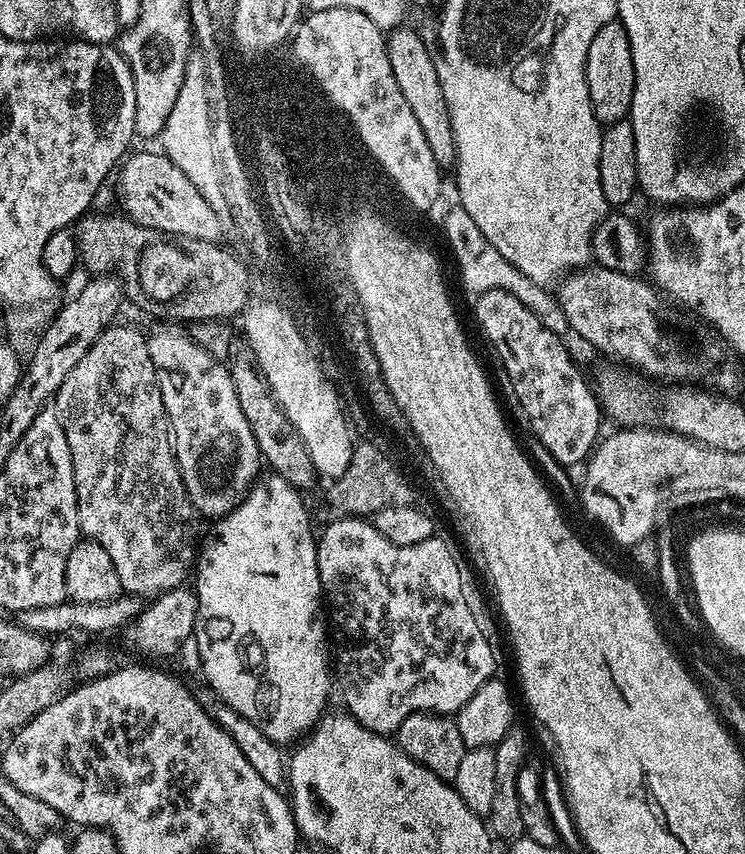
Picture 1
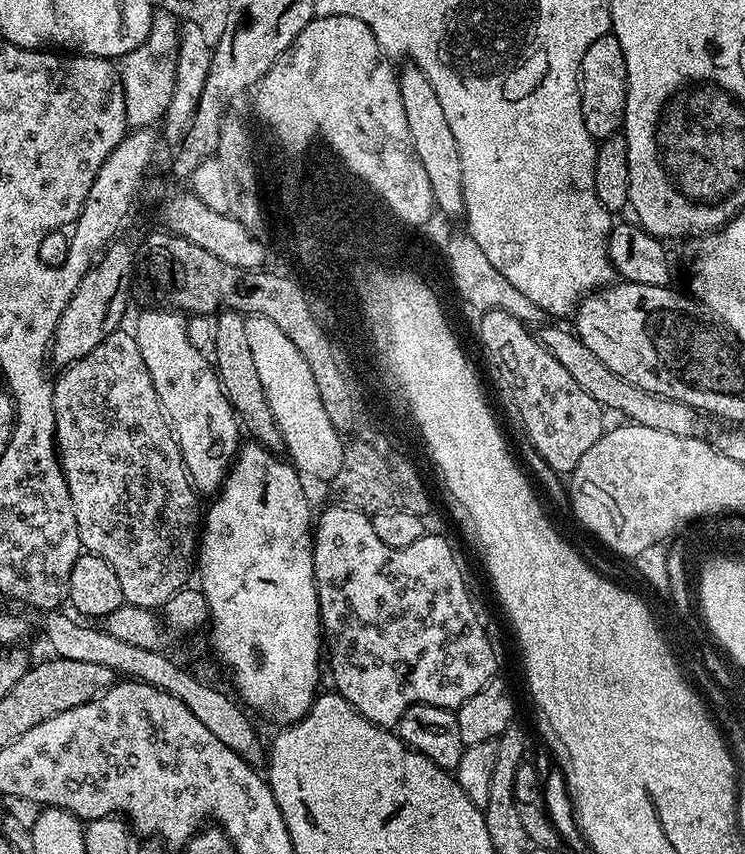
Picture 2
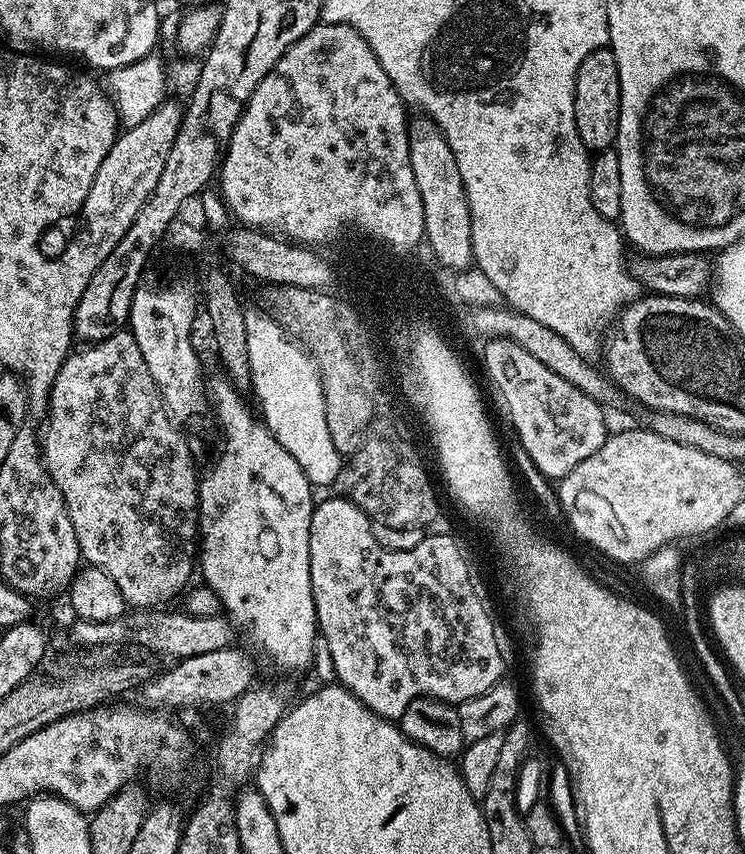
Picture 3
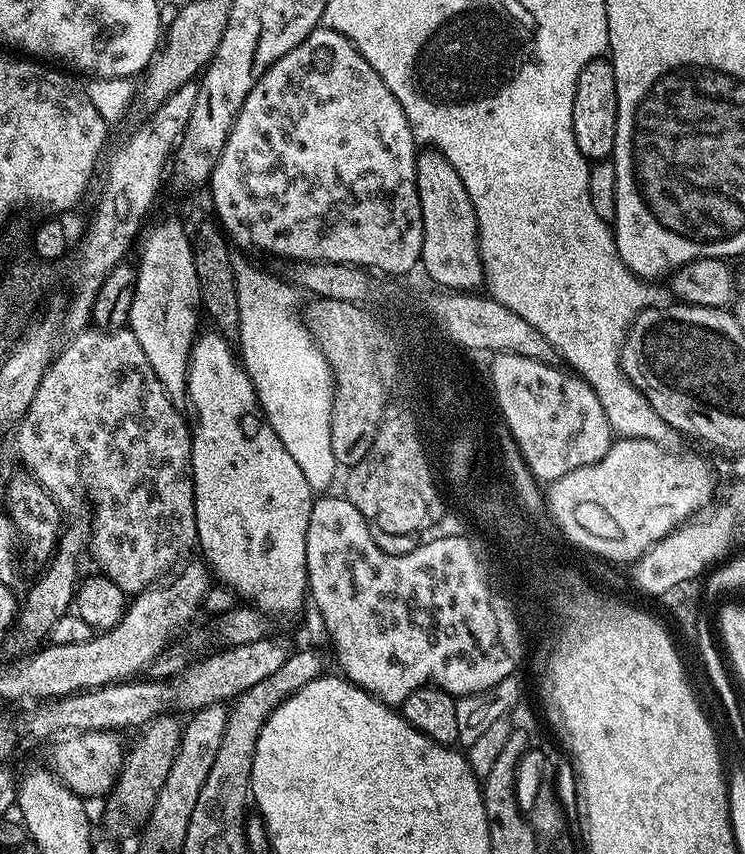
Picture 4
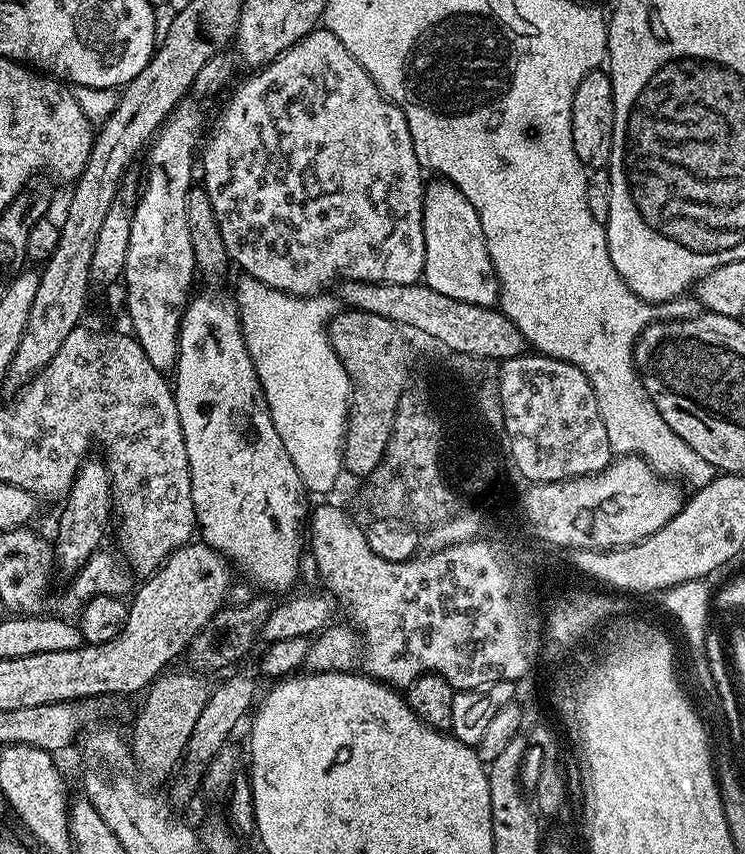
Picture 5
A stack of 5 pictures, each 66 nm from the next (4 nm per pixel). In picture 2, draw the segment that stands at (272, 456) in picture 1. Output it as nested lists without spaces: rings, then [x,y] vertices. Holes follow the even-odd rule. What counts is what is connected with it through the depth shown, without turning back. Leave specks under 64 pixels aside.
[[[225,309],[224,311],[221,311],[217,315],[217,322],[216,322],[216,328],[214,330],[214,354],[212,353],[212,360],[214,363],[214,367],[217,371],[217,376],[221,380],[221,384],[224,388],[224,393],[228,396],[228,401],[231,402],[231,406],[236,411],[237,419],[241,423],[241,427],[248,433],[248,431],[253,435],[251,436],[258,444],[260,444],[261,447],[268,449],[269,451],[281,451],[283,449],[283,440],[281,438],[281,432],[278,430],[277,423],[274,422],[274,416],[272,415],[270,411],[269,402],[266,400],[266,394],[262,387],[262,382],[259,381],[259,375],[258,375],[258,369],[255,367],[255,361],[254,361],[254,354],[251,353],[251,347],[250,347],[250,340],[249,335],[246,333],[246,318],[238,312],[233,311],[232,309]]]

